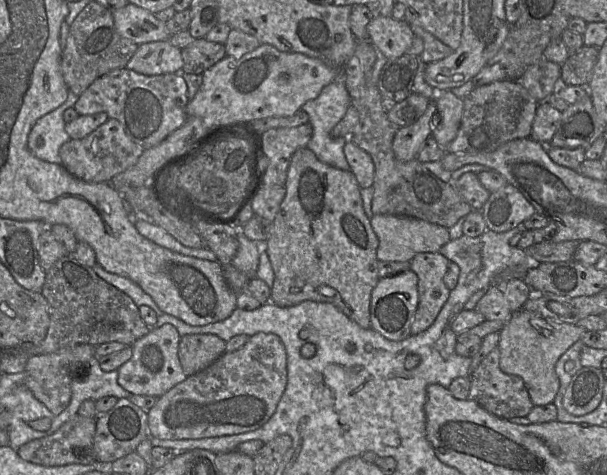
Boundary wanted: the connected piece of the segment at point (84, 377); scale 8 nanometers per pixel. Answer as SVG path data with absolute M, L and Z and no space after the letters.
M96 356L88 364L88 368L84 369L80 375L76 375L72 380L72 395L69 405L66 407L69 416L66 422L78 414L78 409L85 400L97 401L106 396L115 396L120 399L129 398L131 395L129 391L118 384L118 369L104 372L100 368Z

